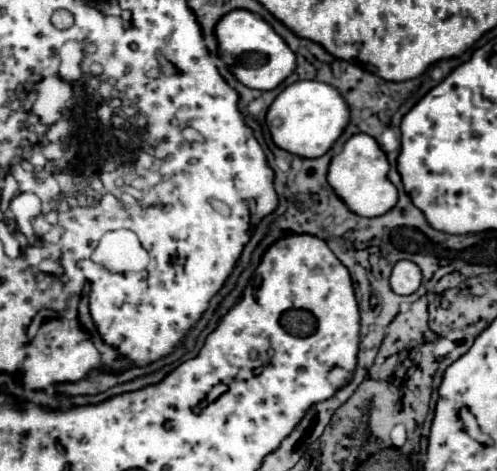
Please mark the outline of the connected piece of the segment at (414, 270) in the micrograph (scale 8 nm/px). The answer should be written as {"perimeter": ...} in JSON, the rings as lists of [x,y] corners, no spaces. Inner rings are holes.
{"perimeter":[[[397,261],[391,271],[391,289],[399,295],[411,295],[421,283],[421,271],[413,261]]]}

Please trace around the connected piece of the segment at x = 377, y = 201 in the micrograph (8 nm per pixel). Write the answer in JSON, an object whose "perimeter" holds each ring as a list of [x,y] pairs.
{"perimeter":[[[357,133],[347,139],[343,149],[331,159],[327,183],[335,191],[335,195],[349,207],[349,211],[361,217],[379,217],[387,213],[397,203],[397,189],[387,179],[389,163],[381,147],[371,135]]]}

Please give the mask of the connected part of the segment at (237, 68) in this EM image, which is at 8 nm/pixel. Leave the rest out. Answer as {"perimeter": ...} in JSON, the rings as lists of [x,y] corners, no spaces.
{"perimeter":[[[235,9],[223,15],[215,25],[215,39],[221,61],[249,89],[271,91],[295,69],[295,53],[285,45],[285,41],[273,31],[269,23],[255,17],[251,11]]]}

